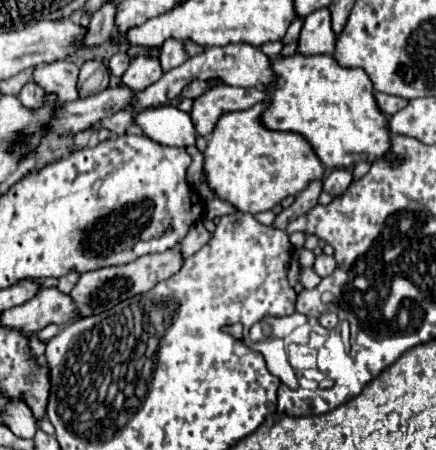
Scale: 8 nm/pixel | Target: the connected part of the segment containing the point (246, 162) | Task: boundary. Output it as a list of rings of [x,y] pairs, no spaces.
[[[269,100],[247,110],[225,112],[215,124],[207,150],[203,152],[207,186],[217,198],[229,202],[239,212],[267,212],[287,196],[299,194],[311,180],[319,180],[325,174],[323,164],[301,134],[273,132],[259,122],[259,116],[267,104]]]

